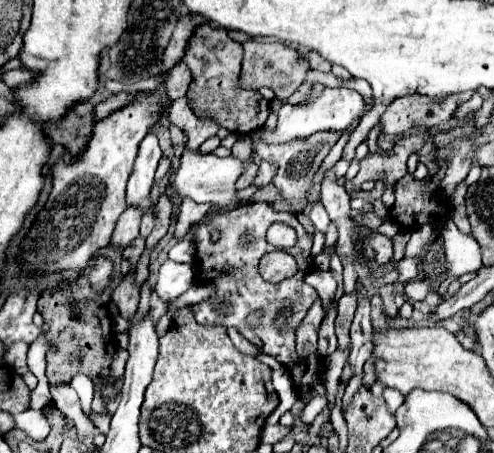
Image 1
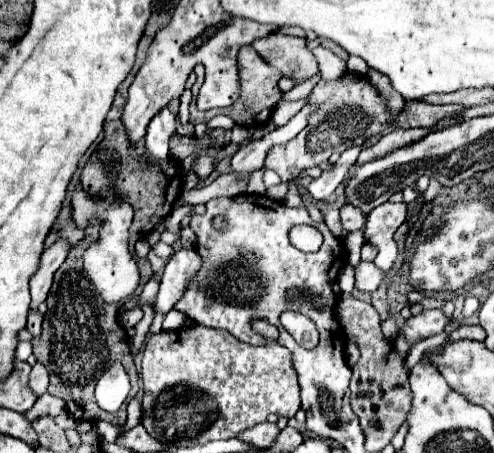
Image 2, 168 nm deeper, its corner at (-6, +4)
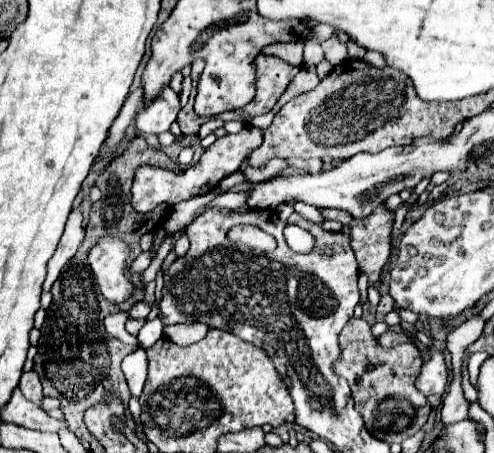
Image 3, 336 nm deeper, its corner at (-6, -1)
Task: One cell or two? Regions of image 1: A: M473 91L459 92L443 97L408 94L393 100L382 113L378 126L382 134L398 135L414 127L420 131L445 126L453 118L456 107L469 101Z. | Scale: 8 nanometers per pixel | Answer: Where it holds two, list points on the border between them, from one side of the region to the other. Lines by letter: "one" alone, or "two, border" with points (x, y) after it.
A: one

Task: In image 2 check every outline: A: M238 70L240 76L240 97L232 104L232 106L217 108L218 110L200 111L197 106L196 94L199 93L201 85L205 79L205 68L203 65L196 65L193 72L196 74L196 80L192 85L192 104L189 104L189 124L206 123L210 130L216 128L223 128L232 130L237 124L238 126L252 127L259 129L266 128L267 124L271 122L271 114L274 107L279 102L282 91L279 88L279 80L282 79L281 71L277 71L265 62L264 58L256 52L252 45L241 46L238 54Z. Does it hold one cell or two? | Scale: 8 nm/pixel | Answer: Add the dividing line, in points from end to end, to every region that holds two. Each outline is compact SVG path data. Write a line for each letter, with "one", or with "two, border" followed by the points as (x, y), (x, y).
A: two, border (206, 123), (218, 113), (228, 115), (236, 123)

